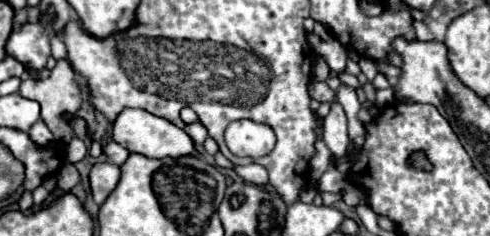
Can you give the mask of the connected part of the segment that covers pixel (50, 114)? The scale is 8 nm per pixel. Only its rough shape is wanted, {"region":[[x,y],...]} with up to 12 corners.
{"region":[[57,61],[51,77],[27,79],[19,95],[41,105],[61,143],[73,129],[65,115],[83,105],[75,71]]}

